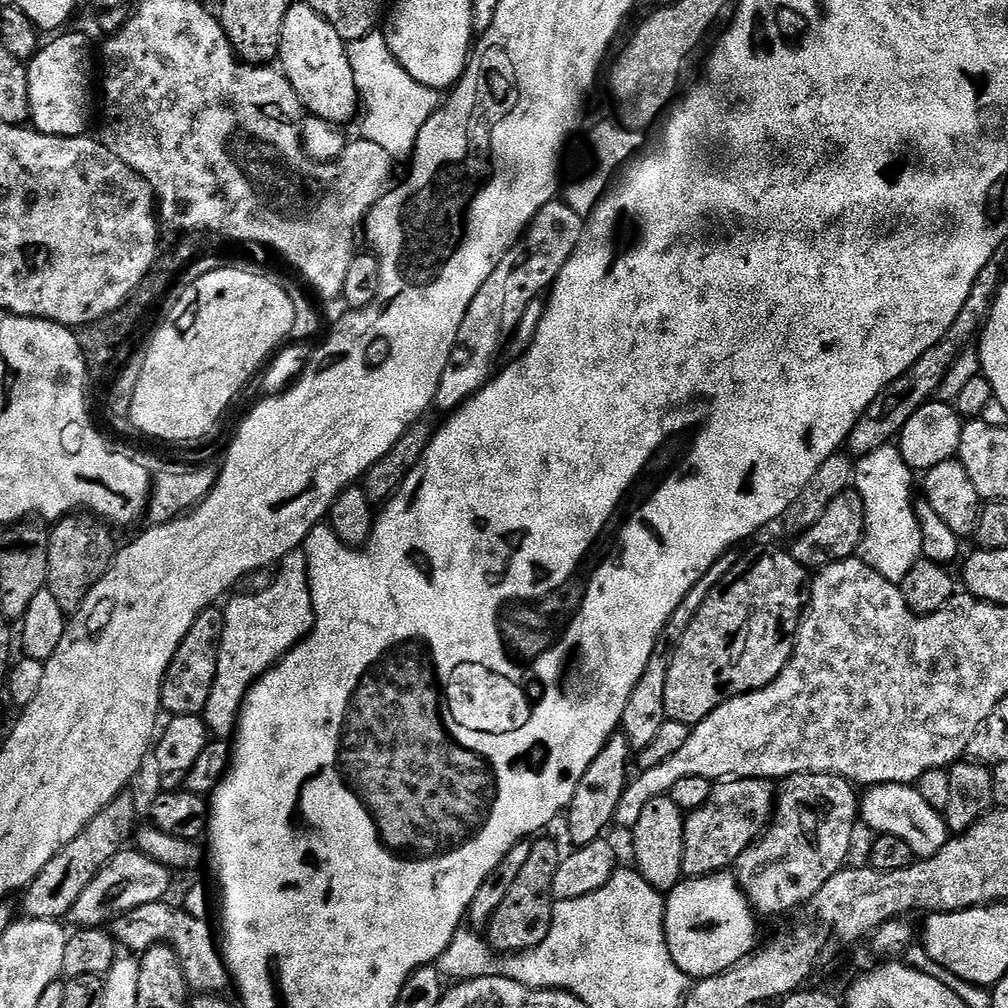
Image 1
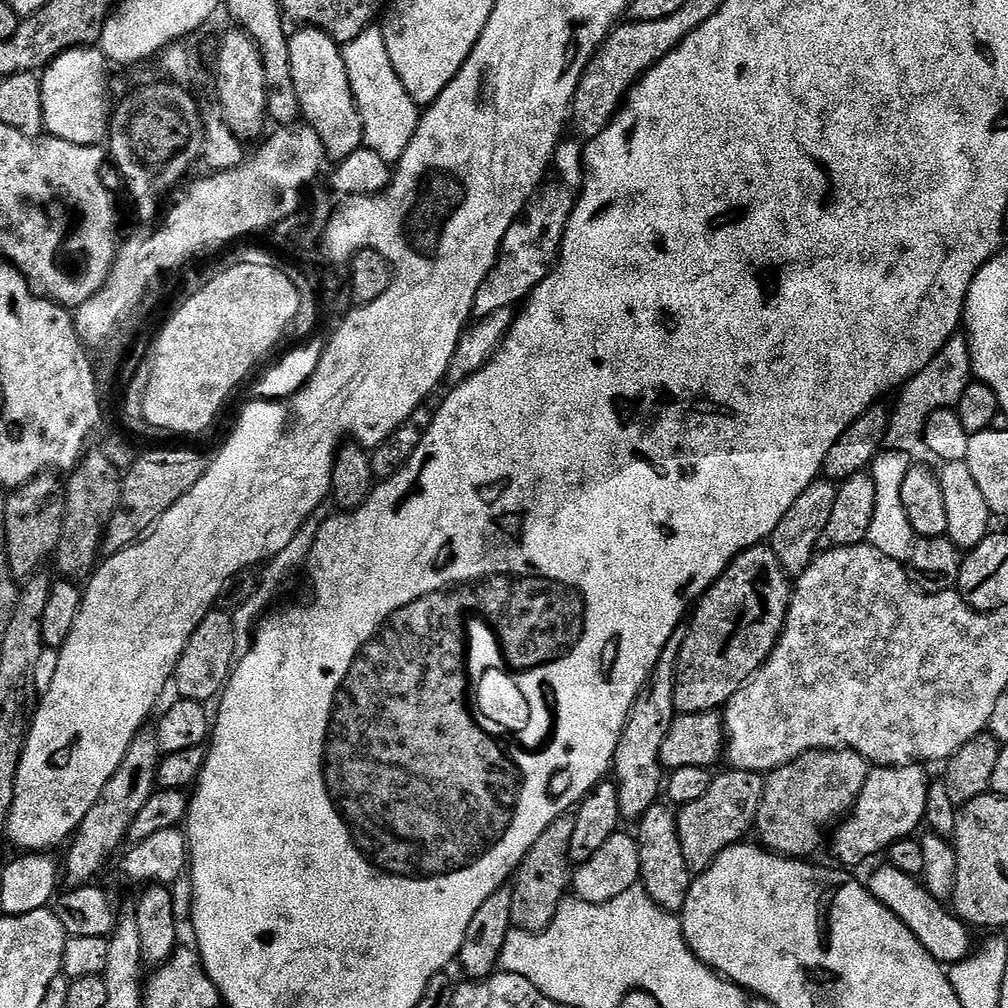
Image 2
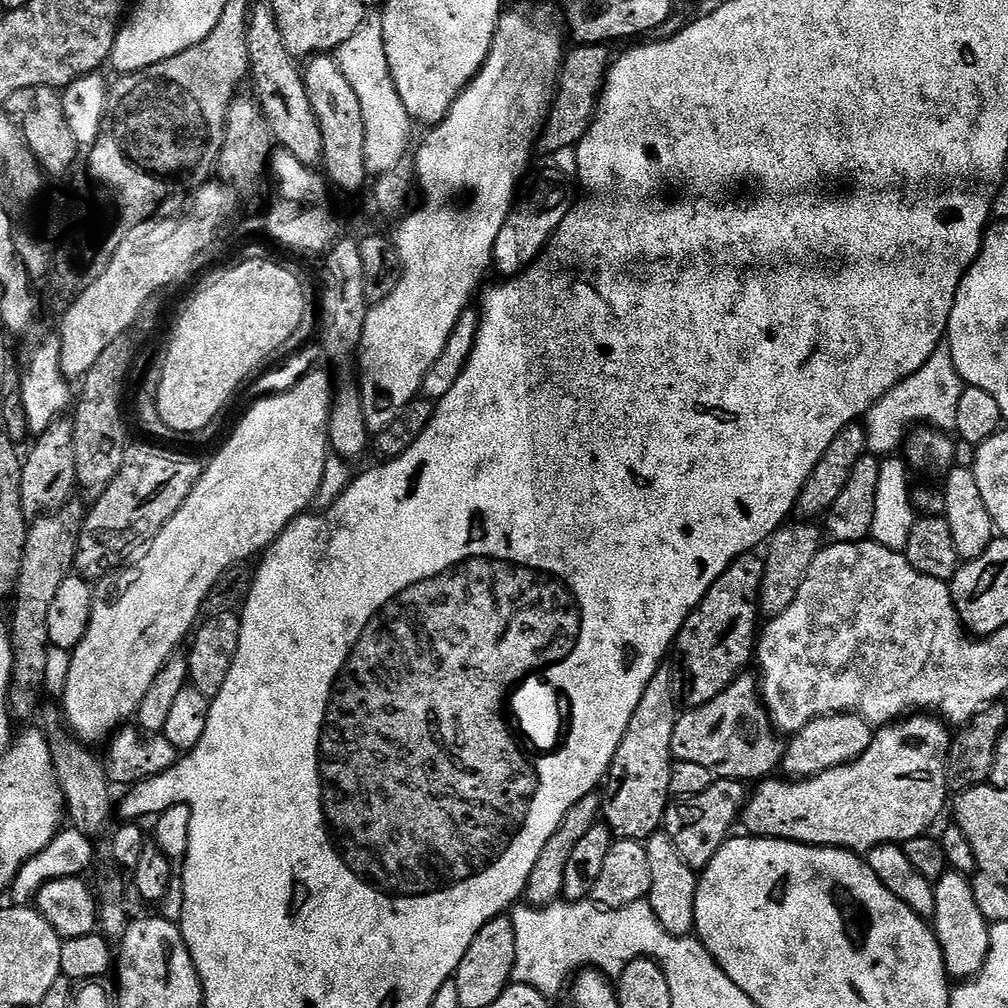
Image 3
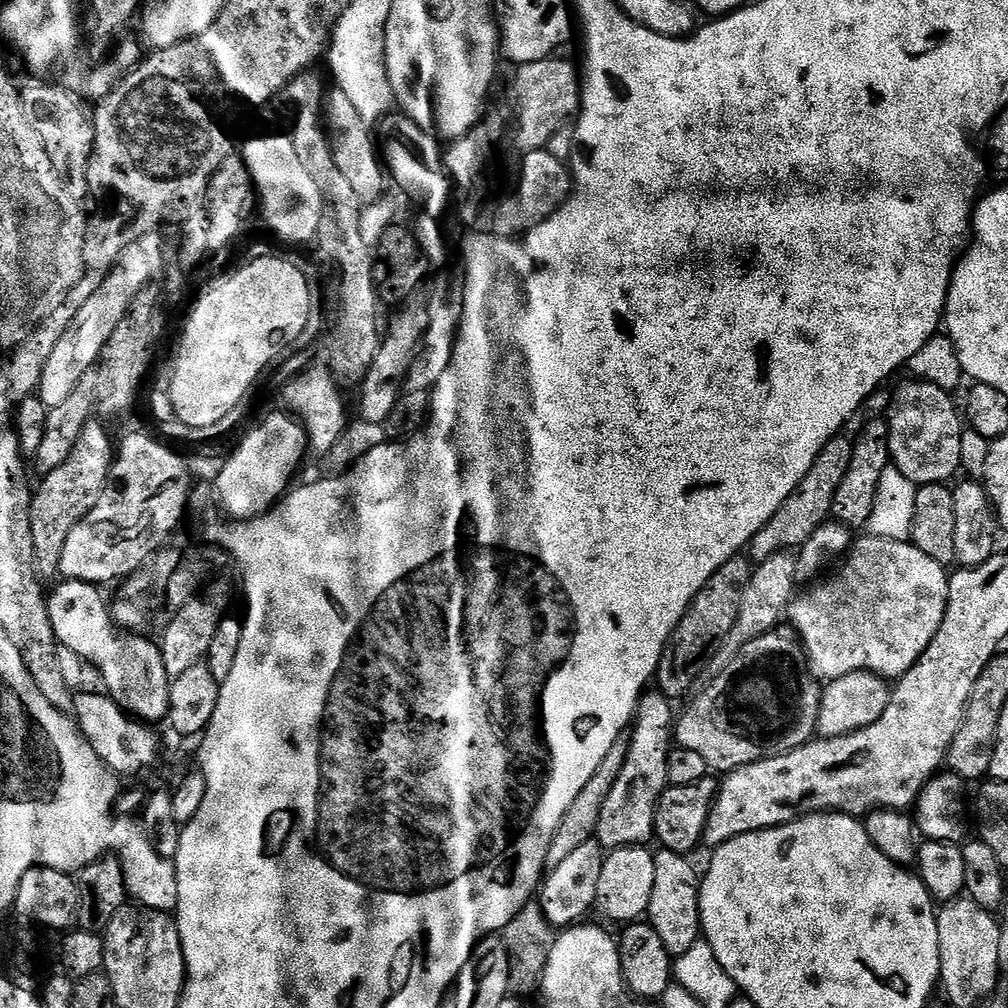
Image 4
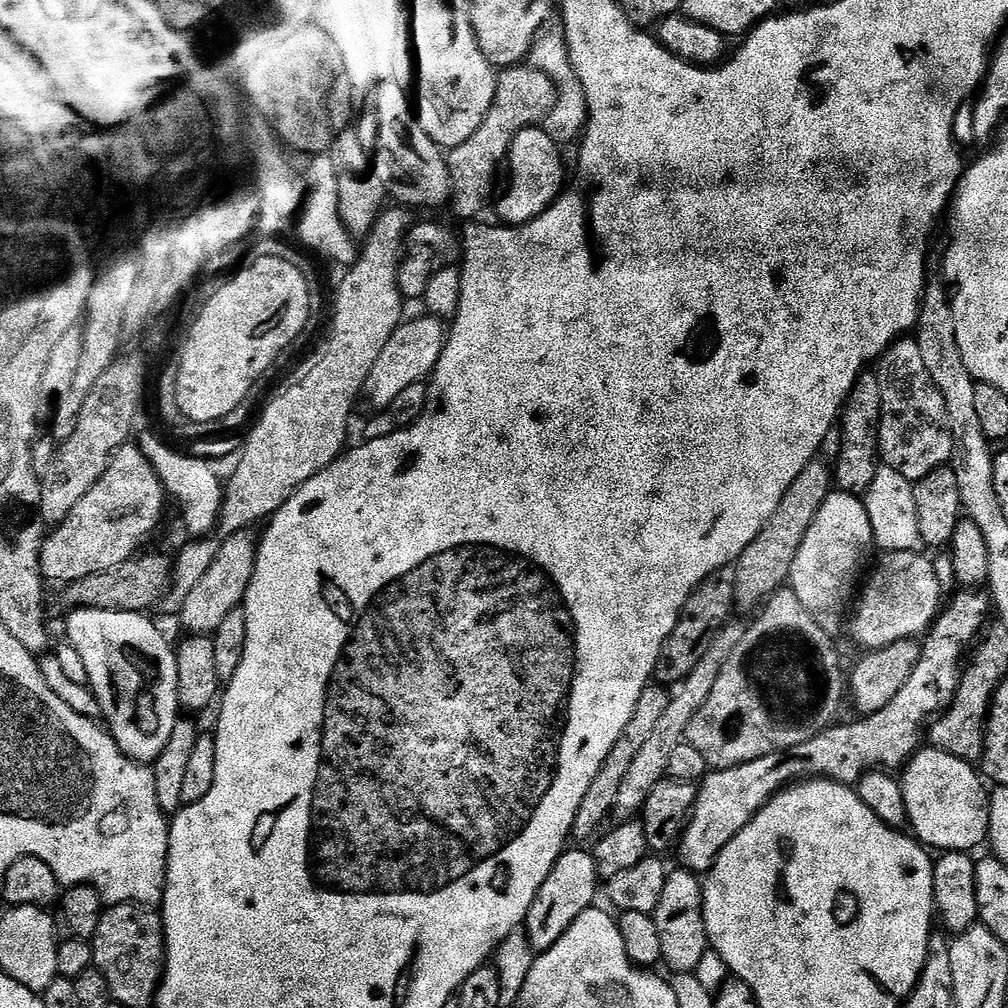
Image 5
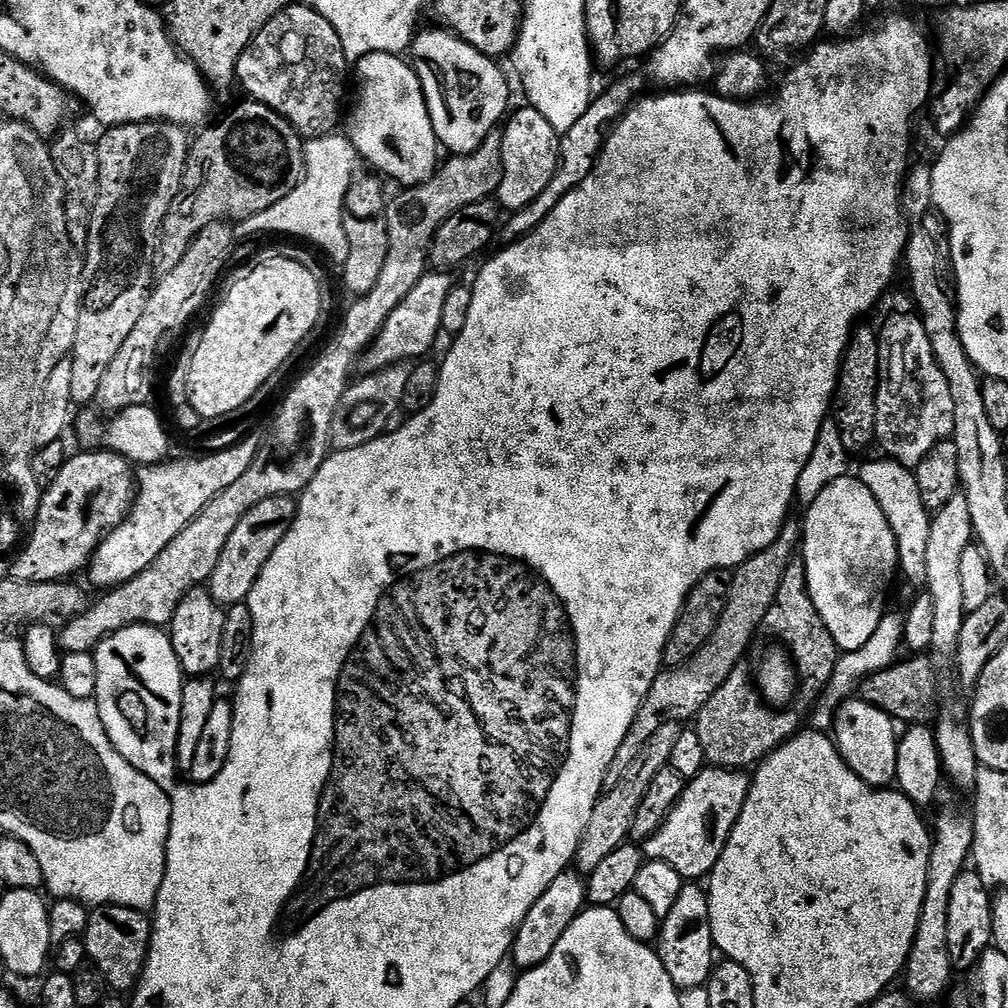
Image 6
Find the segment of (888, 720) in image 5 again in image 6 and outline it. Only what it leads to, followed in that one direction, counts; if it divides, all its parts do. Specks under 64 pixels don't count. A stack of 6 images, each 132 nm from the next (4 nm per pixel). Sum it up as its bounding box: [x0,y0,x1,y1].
[642,766,749,882]

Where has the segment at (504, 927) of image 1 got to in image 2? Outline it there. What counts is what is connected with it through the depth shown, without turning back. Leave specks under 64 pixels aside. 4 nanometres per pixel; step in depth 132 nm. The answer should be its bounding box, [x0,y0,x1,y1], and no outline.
[510,815,575,932]

